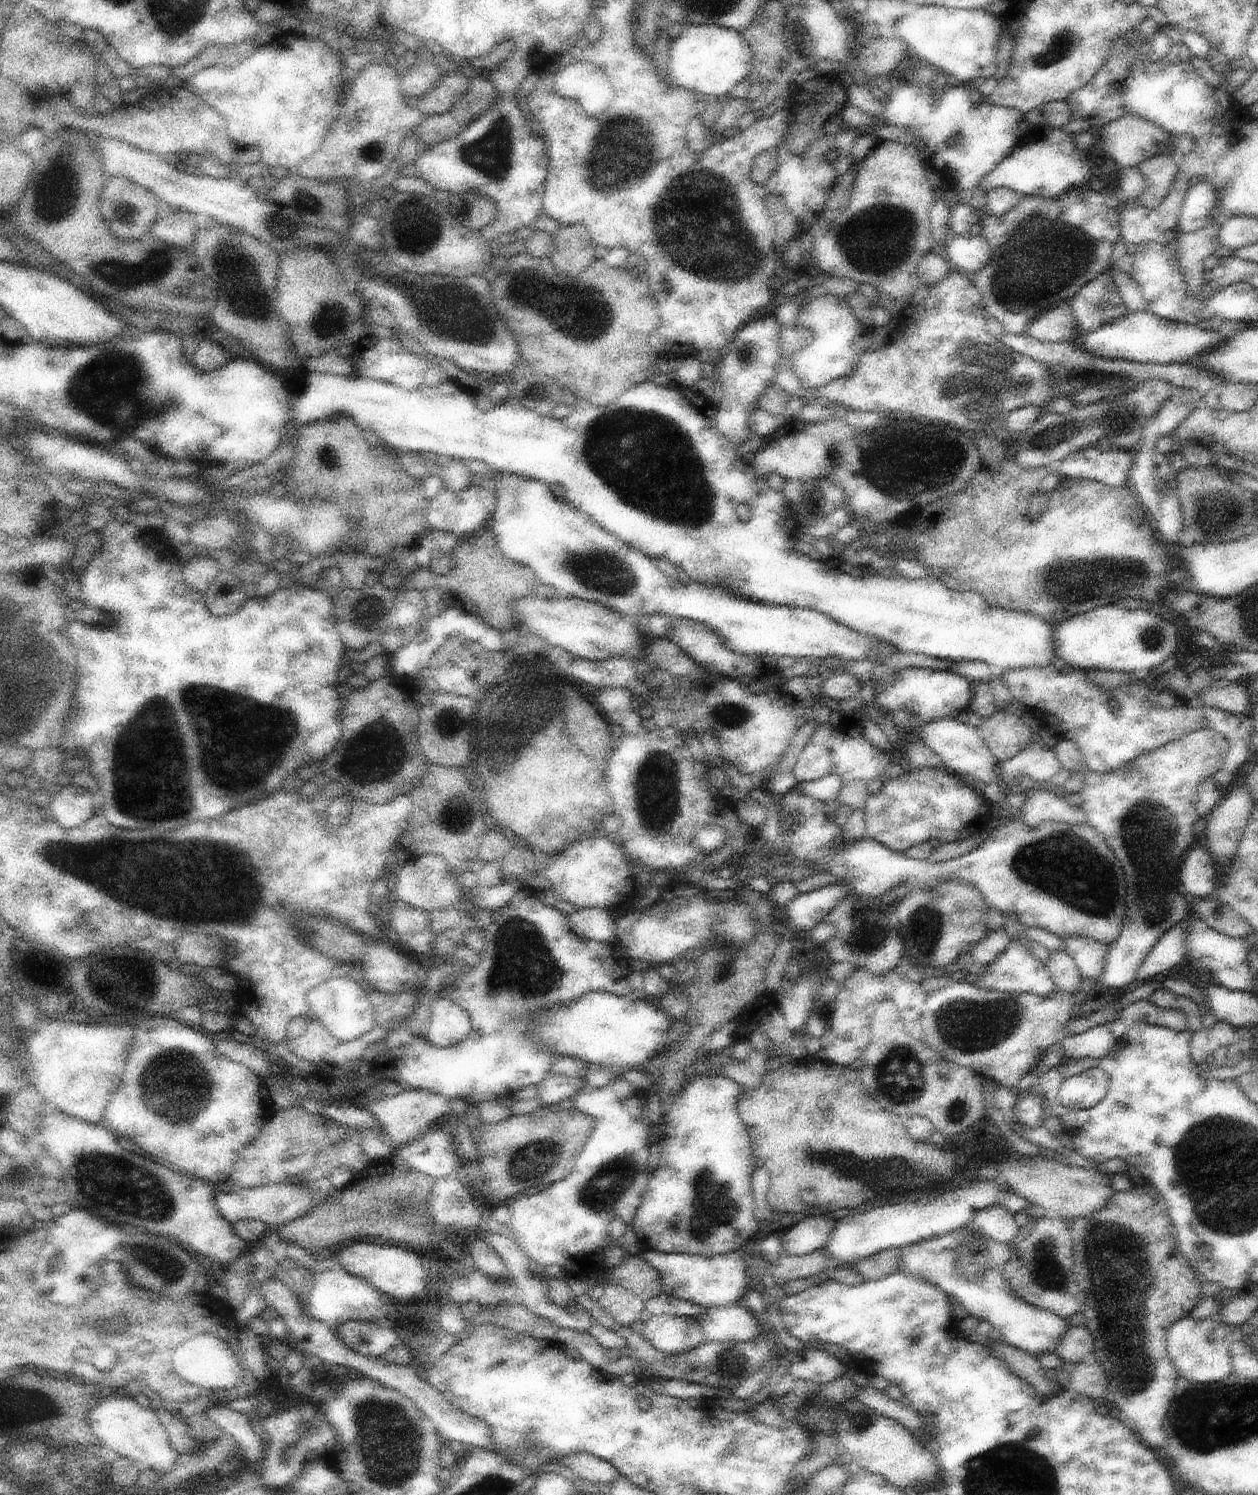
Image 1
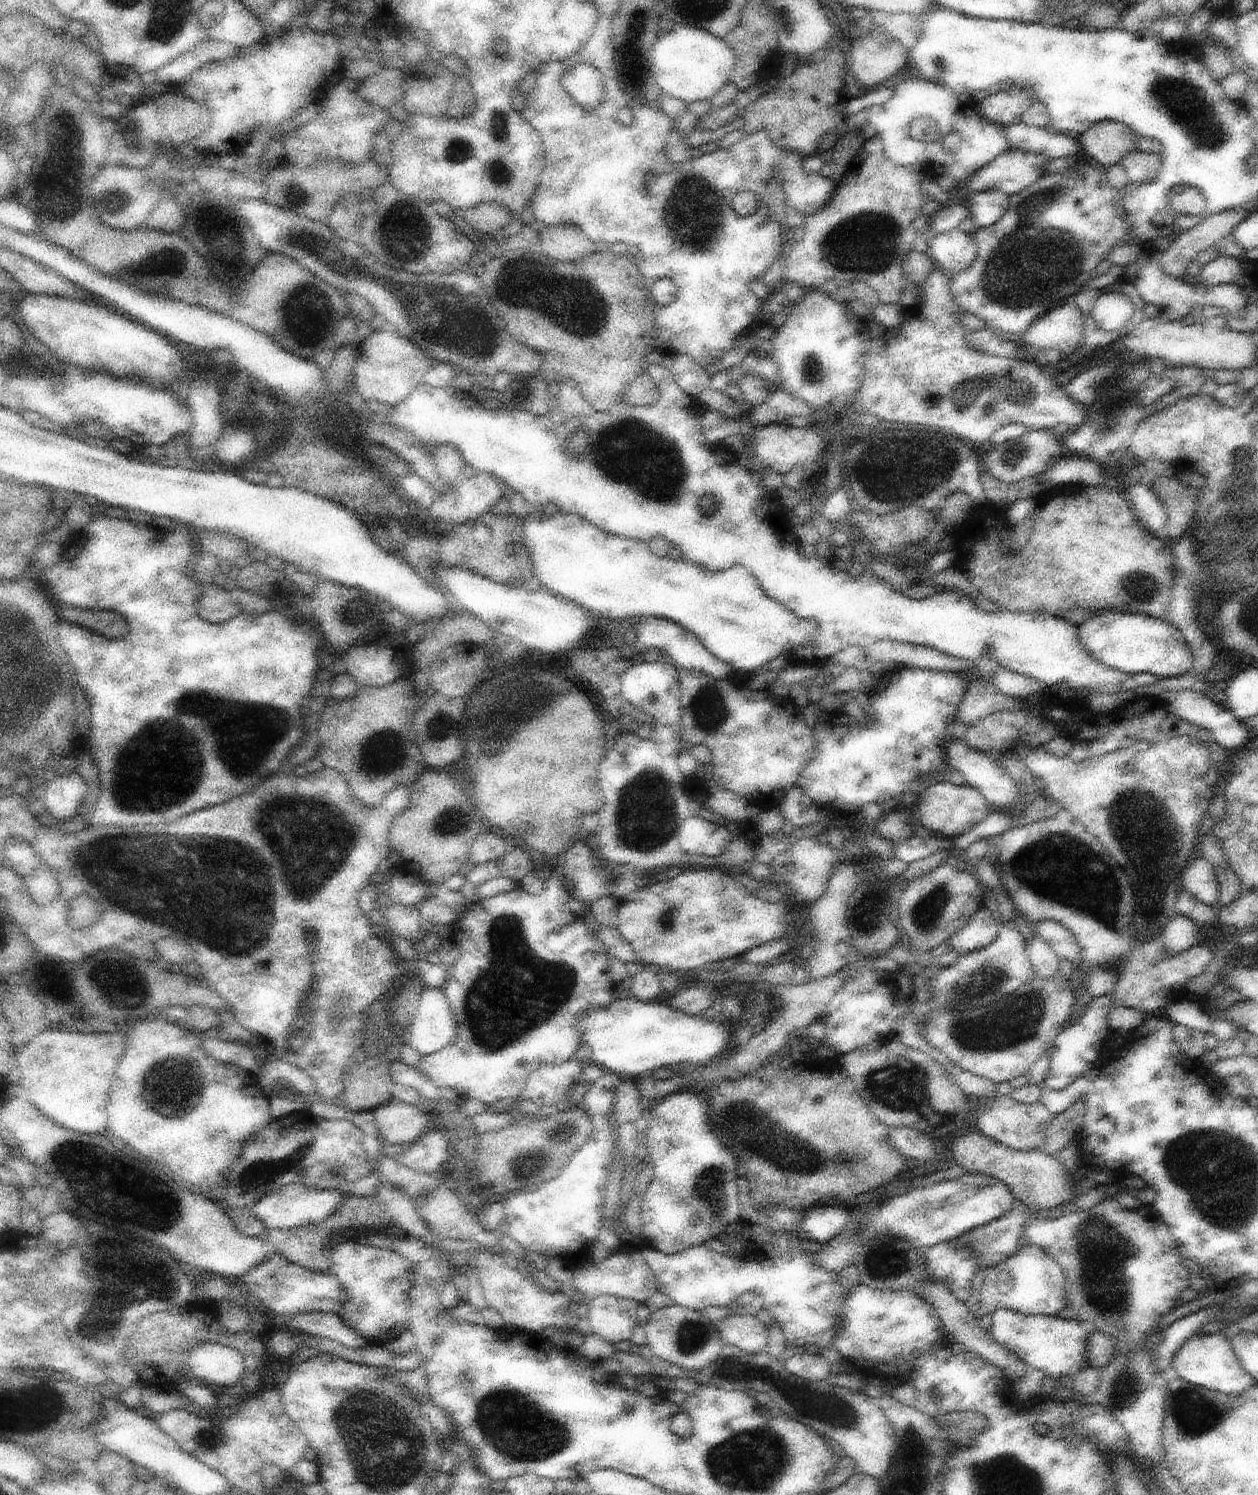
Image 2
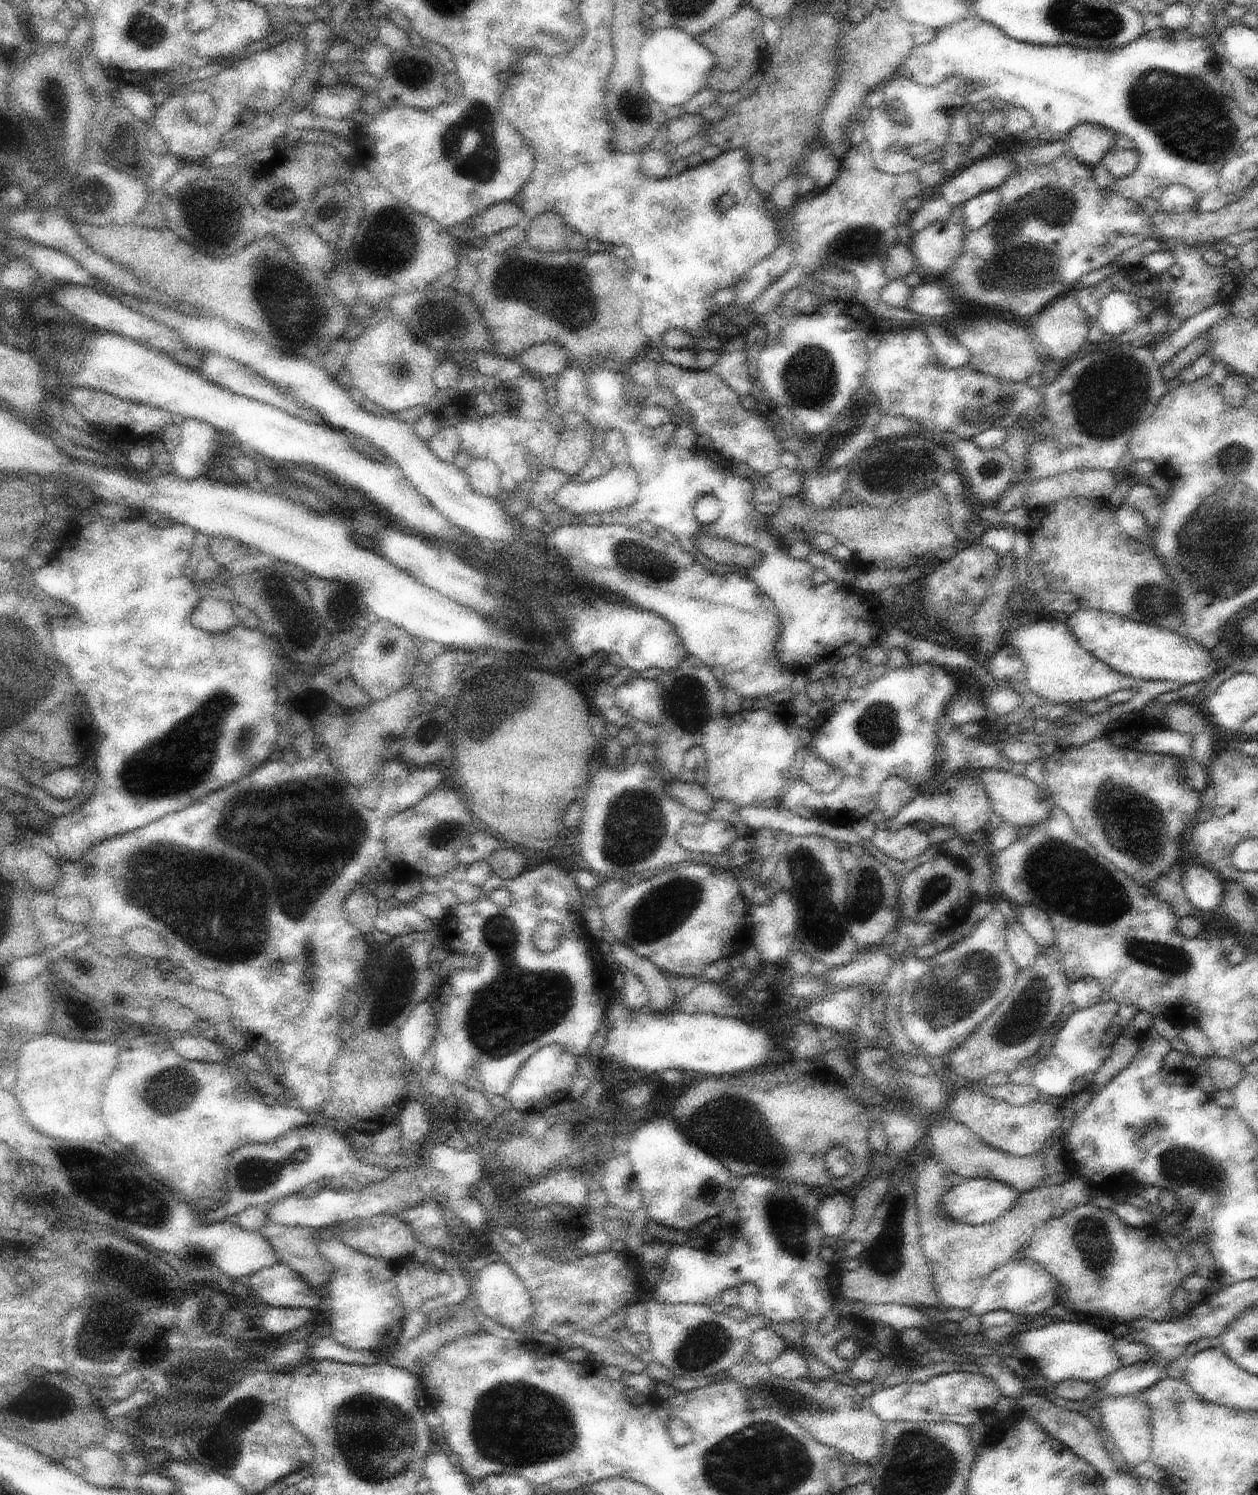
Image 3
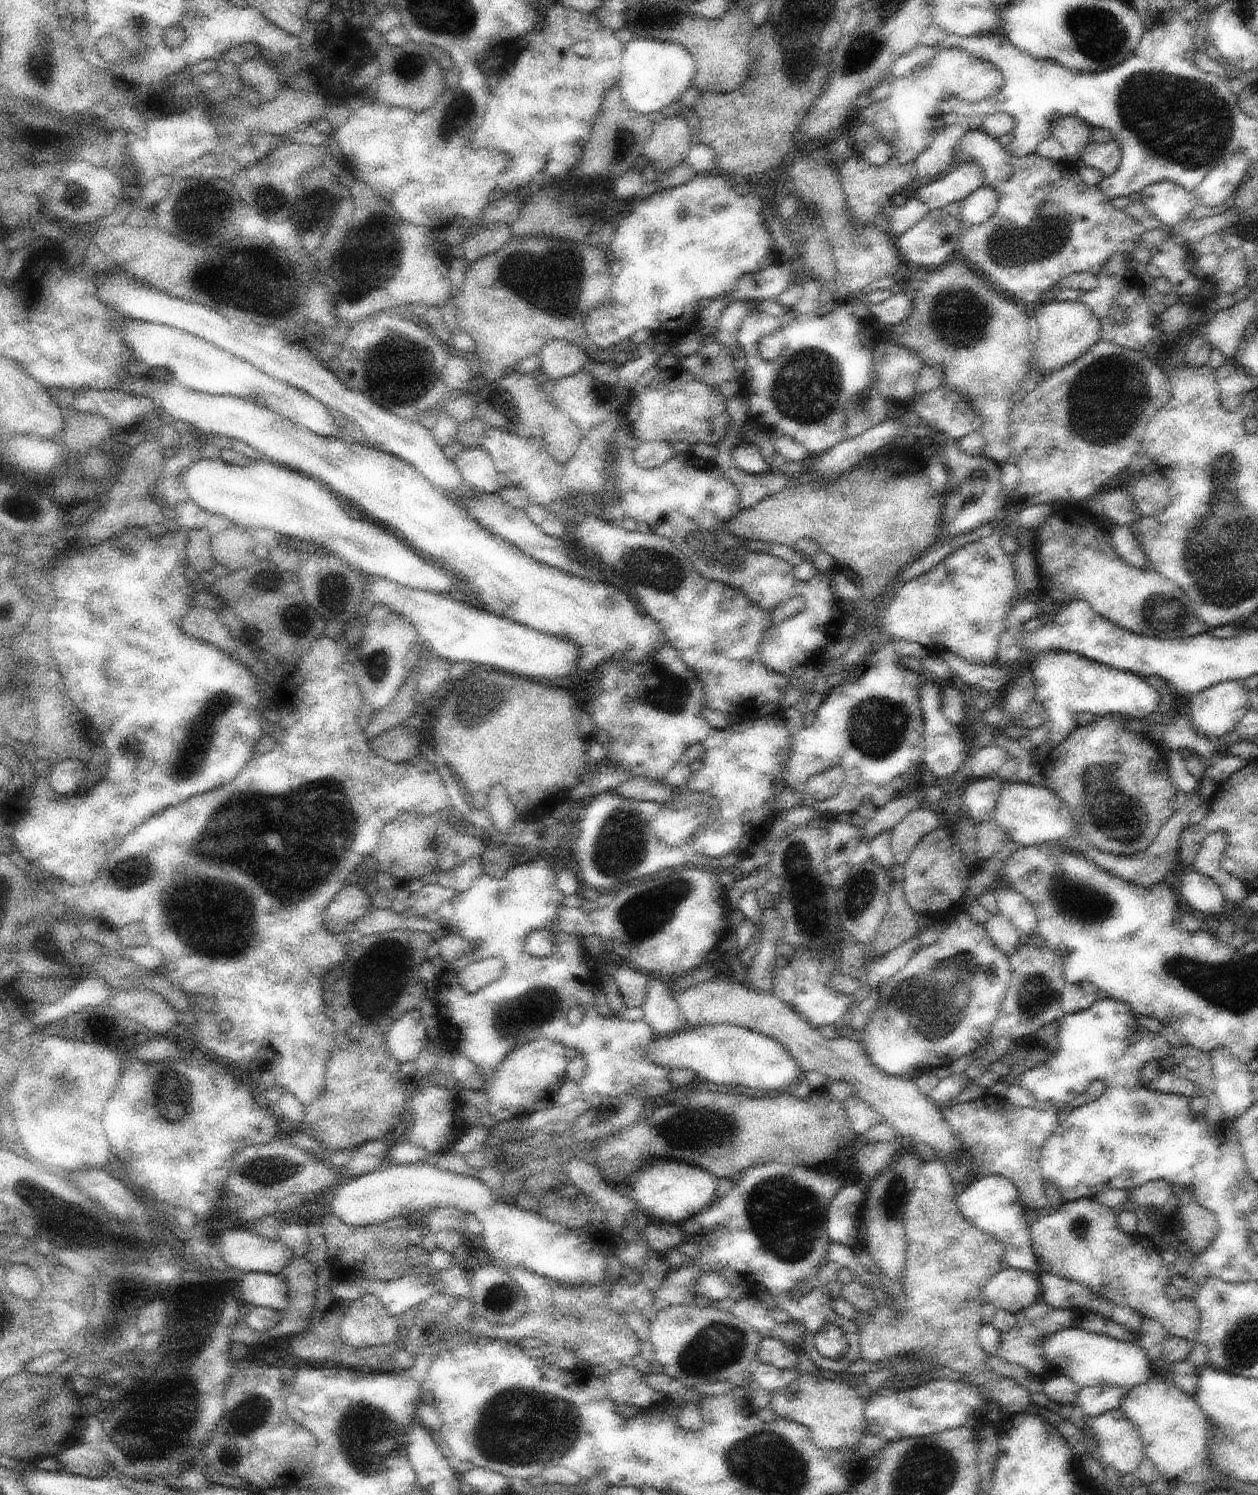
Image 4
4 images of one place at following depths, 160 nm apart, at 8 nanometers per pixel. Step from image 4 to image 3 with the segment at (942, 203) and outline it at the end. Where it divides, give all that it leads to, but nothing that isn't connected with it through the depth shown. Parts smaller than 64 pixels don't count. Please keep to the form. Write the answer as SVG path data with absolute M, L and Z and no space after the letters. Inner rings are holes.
M1004 151L986 160L974 161L940 187L943 197L954 207L961 207L971 198L999 189L1017 170L1012 154Z

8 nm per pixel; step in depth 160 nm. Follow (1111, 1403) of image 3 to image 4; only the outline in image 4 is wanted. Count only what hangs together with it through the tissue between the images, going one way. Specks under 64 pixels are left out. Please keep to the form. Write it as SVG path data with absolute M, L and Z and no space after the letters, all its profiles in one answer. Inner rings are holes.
M1122 1409L1098 1415L1089 1428L1099 1442L1098 1461L1113 1466L1121 1476L1134 1474L1147 1458L1139 1425L1127 1419Z

